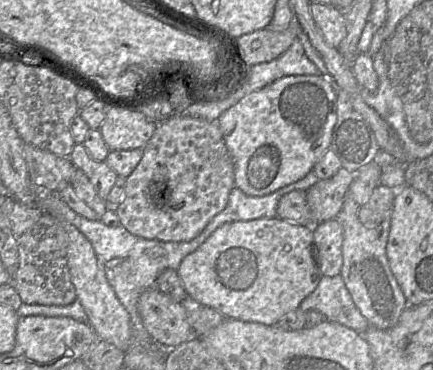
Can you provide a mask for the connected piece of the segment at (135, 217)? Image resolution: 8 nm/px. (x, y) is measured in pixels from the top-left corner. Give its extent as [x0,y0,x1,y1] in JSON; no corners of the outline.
[114,116,235,241]

